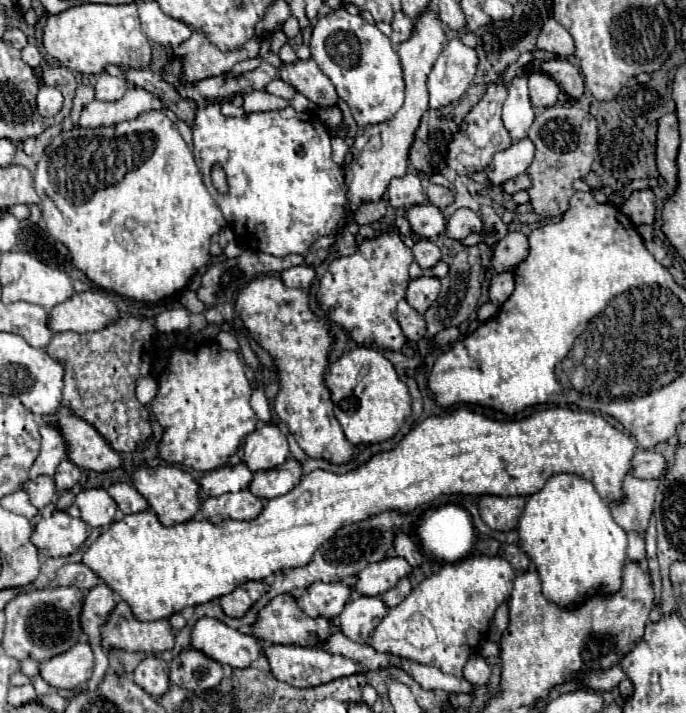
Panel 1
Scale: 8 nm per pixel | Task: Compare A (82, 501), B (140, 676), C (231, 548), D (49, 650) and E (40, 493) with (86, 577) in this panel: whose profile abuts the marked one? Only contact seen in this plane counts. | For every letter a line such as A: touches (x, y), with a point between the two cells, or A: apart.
A: apart
B: apart
C: touches (92, 570)
D: touches (69, 586)
E: apart

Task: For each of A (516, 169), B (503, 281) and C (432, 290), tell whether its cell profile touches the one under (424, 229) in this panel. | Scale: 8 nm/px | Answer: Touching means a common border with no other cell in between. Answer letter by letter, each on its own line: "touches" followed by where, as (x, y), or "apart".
A: apart
B: apart
C: apart

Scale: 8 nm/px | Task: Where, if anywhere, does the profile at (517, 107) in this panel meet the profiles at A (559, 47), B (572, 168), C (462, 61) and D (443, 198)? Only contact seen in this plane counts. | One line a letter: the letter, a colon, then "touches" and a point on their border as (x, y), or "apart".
A: apart
B: touches (531, 124)
C: apart
D: apart

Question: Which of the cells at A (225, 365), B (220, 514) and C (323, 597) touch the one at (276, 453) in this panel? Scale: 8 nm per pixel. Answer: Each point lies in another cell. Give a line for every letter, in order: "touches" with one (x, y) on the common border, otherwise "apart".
A: touches (246, 435)
B: apart
C: apart

